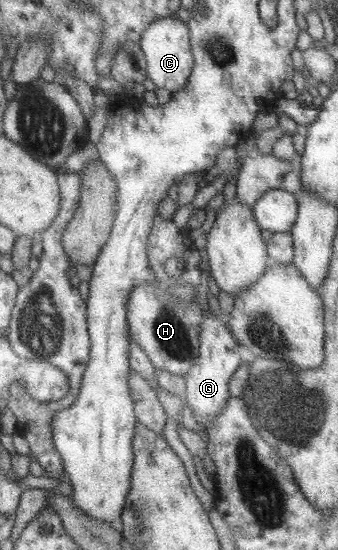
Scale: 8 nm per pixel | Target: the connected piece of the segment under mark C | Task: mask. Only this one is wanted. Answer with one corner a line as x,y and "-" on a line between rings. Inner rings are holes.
164,17
155,20
144,32
141,47
149,60
149,78
158,88
177,93
189,84
195,67
190,27
180,17

